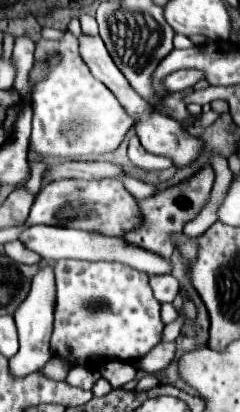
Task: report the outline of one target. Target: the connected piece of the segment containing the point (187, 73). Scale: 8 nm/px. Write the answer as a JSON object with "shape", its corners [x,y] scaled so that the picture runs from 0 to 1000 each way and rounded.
{"shape":[[[742,170],[742,175],[717,175],[700,180],[683,194],[675,194],[675,209],[700,218],[700,223],[758,223],[758,218],[783,218],[800,214],[825,194],[842,194],[850,180],[842,175],[817,175],[817,170]]]}

